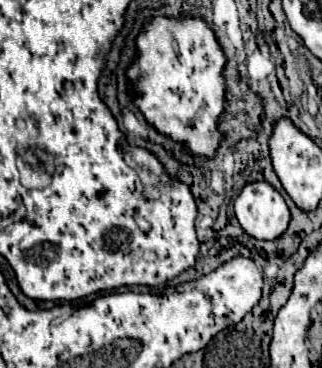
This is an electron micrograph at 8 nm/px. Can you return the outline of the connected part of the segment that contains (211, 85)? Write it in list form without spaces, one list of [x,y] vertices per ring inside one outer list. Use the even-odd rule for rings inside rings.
[[[166,16],[154,18],[140,34],[138,34],[138,52],[140,56],[128,70],[128,80],[132,82],[132,90],[138,94],[136,104],[146,116],[148,124],[152,124],[158,132],[172,136],[178,142],[188,146],[190,154],[214,158],[216,146],[220,144],[218,118],[224,110],[224,78],[222,70],[226,64],[226,56],[218,46],[214,32],[202,18],[192,20],[166,20]]]

